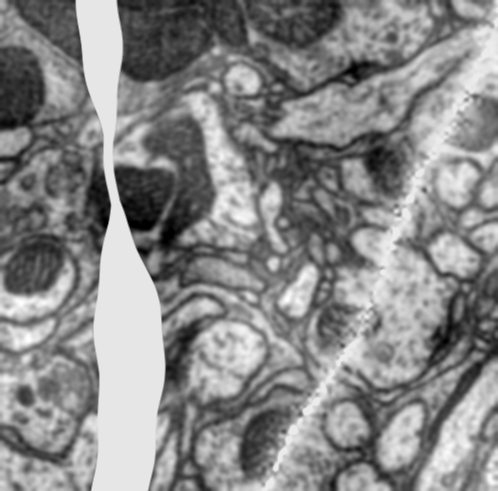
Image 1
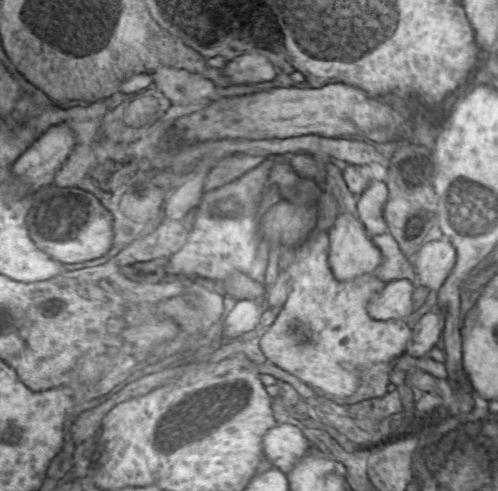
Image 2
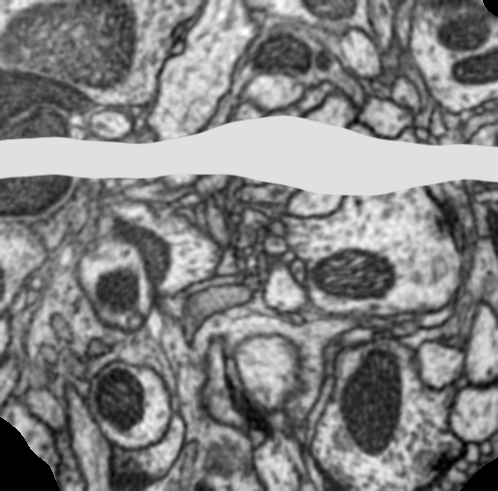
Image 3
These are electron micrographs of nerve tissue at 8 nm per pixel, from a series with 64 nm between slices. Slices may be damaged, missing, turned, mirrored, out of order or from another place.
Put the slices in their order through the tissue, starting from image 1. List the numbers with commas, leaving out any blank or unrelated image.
1, 3, 2

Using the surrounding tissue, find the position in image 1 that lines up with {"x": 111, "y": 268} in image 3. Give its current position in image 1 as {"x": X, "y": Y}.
{"x": 146, "y": 173}

